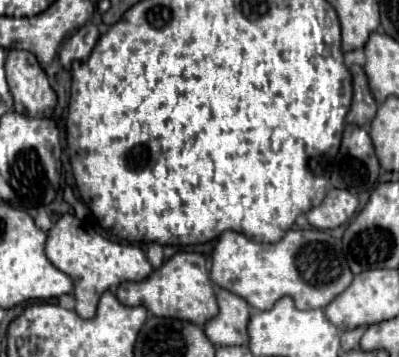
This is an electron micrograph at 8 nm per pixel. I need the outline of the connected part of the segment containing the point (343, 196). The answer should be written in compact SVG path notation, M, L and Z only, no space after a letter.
M330 189L324 201L308 211L308 221L316 229L336 229L348 223L358 209L358 199L344 189Z

